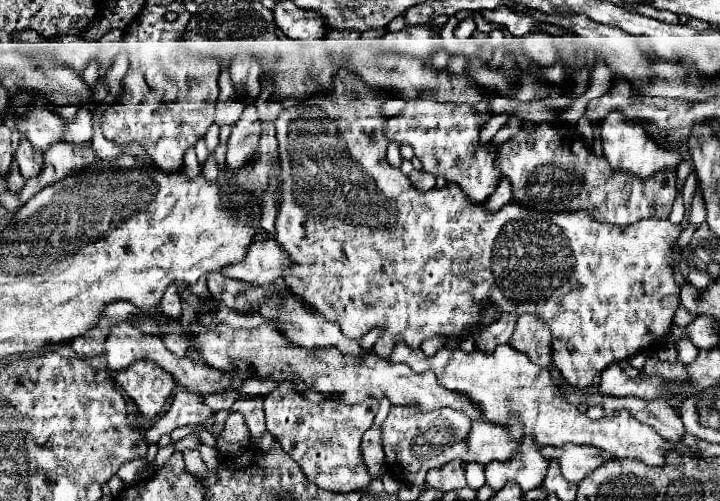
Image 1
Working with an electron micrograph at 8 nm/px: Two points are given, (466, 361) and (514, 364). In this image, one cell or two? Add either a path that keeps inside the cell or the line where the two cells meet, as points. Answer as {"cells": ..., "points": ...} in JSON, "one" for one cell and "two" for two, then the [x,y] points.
{"cells":"one","points":[[490,369]]}

